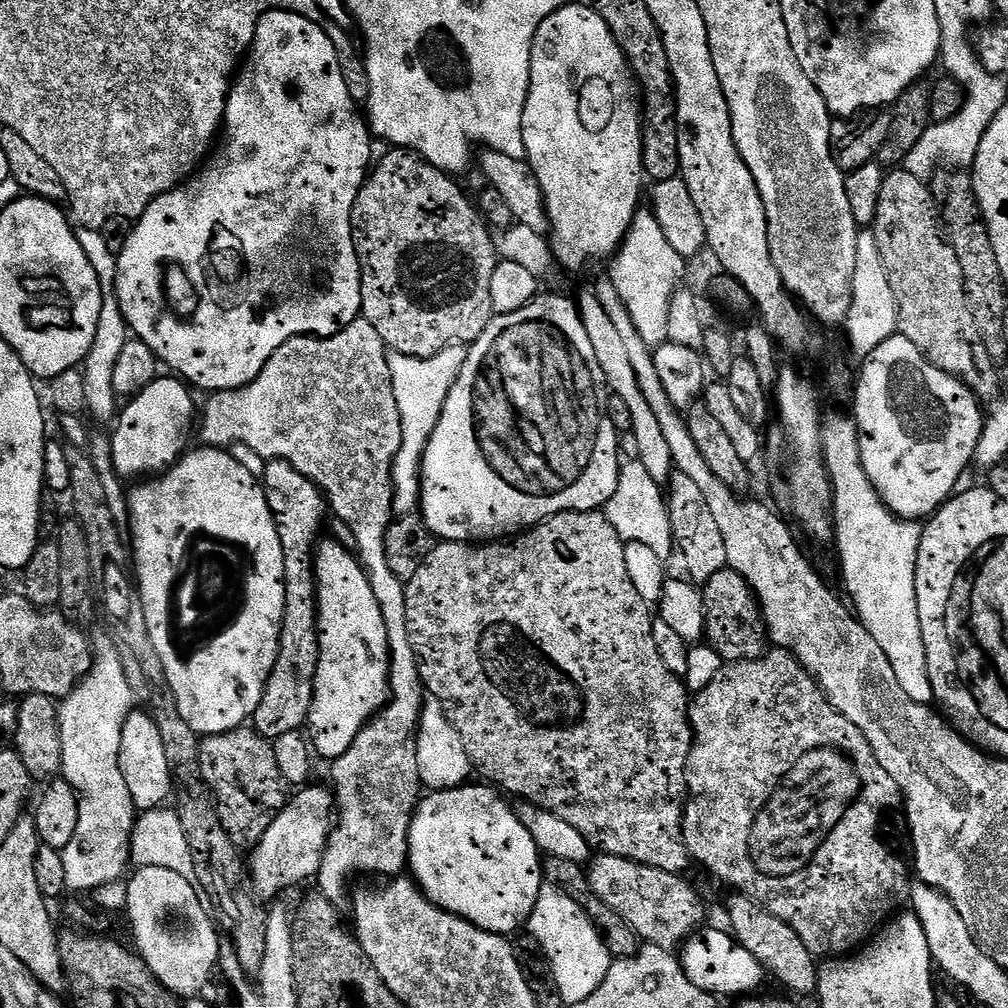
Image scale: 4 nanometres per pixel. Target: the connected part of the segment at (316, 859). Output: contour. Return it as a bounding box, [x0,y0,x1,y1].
[250,787,339,901]

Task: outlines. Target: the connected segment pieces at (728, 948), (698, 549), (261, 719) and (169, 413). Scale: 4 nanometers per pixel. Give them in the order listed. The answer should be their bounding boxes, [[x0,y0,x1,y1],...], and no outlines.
[[678,927,766,998],[666,471,728,586],[251,460,330,740],[110,378,194,478]]

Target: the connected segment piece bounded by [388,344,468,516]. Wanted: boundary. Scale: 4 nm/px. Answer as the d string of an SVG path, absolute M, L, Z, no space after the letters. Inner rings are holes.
M451 344L430 358L414 358L394 351L388 353L390 378L394 386L394 402L398 402L398 414L402 422L402 446L398 448L398 458L394 458L392 467L392 510L396 516L413 515L420 507L420 464L424 461L424 451L434 434L444 409L446 398L462 370L468 357L468 348L463 344Z

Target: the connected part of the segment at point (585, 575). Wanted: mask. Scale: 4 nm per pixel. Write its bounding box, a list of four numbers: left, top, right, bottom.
[405,510,692,874]

